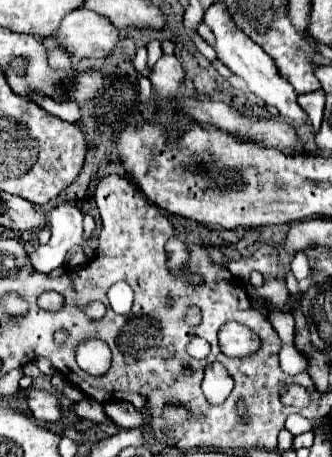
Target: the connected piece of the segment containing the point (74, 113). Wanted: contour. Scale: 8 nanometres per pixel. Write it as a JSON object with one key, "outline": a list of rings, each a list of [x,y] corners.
{"outline":[[[36,93],[32,95],[32,99],[34,99],[34,103],[40,105],[44,111],[60,117],[62,121],[68,121],[68,123],[80,121],[80,109],[78,109],[78,105],[72,103],[72,101],[68,101],[68,99],[54,101],[54,99],[48,97],[48,95],[36,95]]]}

